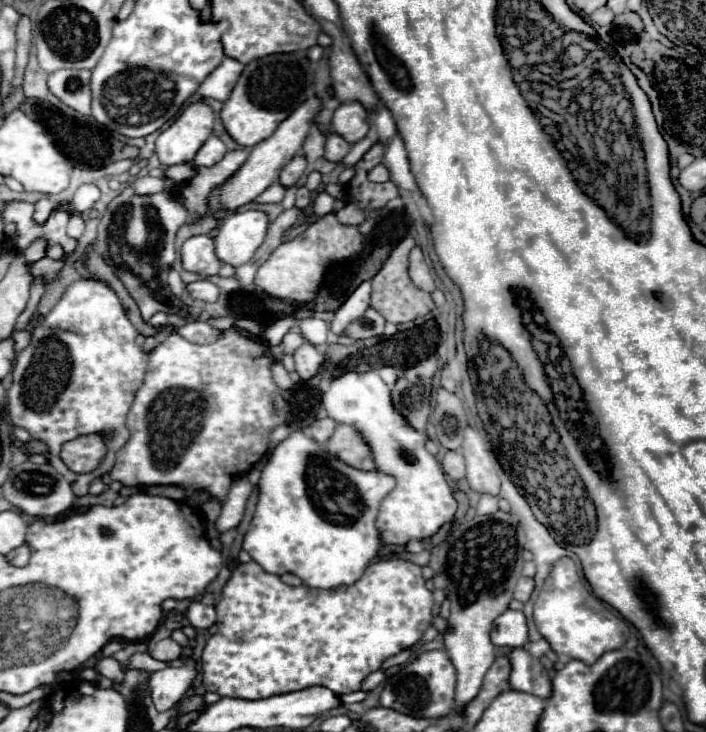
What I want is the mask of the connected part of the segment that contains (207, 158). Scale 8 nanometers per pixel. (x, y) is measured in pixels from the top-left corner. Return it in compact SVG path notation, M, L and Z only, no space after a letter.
M210 136L206 140L206 144L196 152L194 156L194 164L196 166L214 166L216 162L220 162L226 154L226 146L218 136Z

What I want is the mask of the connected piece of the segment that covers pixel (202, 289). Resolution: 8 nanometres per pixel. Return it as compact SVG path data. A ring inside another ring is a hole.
M210 280L192 282L186 288L188 288L188 294L194 300L202 300L202 302L216 302L218 300L218 294L220 294L220 288L216 284L212 284Z

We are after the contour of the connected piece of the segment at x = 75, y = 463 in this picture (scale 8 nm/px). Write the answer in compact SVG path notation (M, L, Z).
M96 432L96 434L78 436L70 442L66 442L62 446L60 458L72 472L86 474L86 472L94 472L98 468L98 464L104 460L106 452L108 452L108 446L106 446L104 434Z

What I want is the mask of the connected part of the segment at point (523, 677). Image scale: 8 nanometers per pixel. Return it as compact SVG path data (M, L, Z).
M514 648L508 654L510 660L510 688L534 694L538 698L548 698L552 684L546 668L524 648Z

